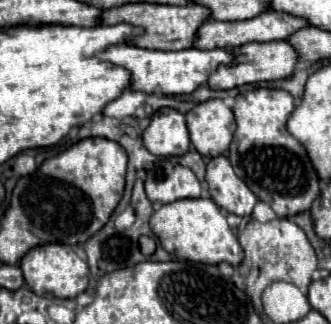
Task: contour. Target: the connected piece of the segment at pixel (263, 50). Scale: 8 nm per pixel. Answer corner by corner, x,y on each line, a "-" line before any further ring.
288,40
280,42
250,42
240,48
244,52
244,60
236,60
232,68
220,68
212,80
208,80
208,86
214,90
230,90
238,88
244,84
254,84
254,82
270,82
270,80
286,80
294,74
296,64
298,64
298,52

